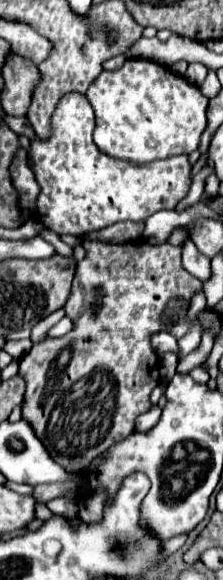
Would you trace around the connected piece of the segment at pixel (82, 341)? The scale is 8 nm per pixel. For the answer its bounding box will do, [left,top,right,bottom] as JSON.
[19,240,203,472]

